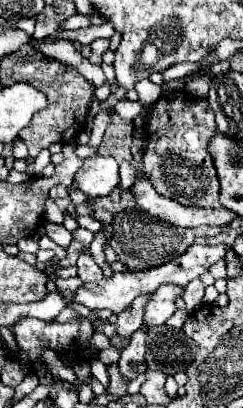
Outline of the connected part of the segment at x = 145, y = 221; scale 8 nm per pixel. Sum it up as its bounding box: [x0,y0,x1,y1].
[89,189,195,269]

